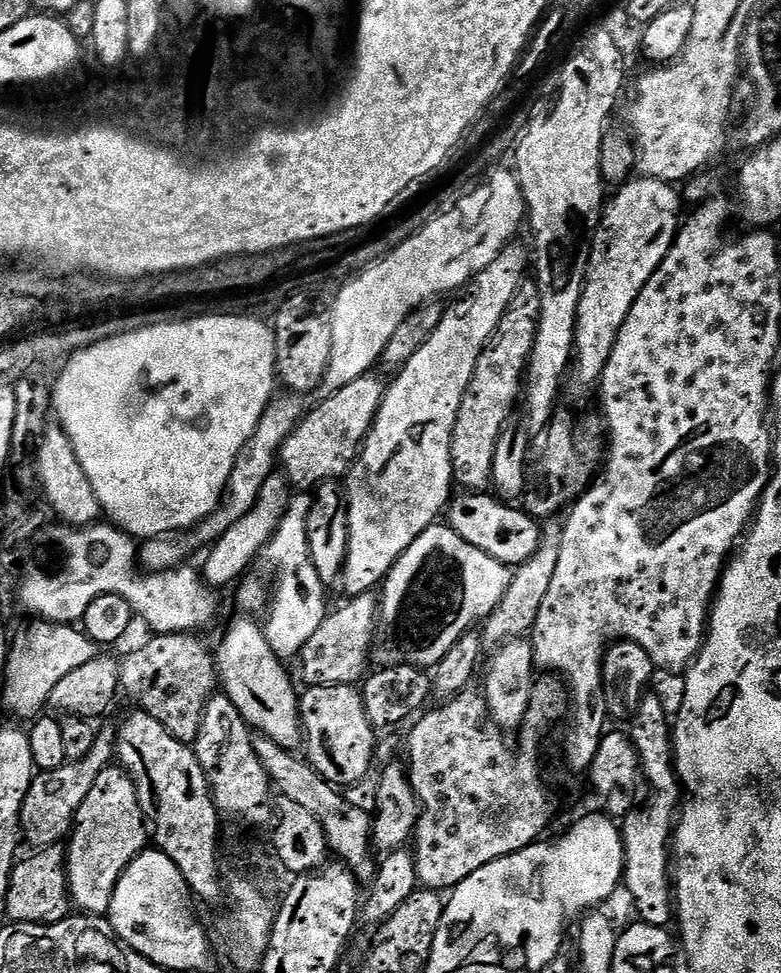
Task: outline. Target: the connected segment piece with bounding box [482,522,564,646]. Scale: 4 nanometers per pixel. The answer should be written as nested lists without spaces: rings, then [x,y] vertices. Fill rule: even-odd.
[[[548,522],[543,525],[538,550],[526,562],[522,562],[512,574],[512,581],[502,594],[502,602],[489,614],[482,624],[482,639],[485,645],[503,645],[509,640],[524,638],[532,631],[538,618],[538,610],[542,610],[542,601],[550,591],[550,582],[554,579],[554,570],[558,567],[558,550],[562,546],[563,527],[559,523]]]

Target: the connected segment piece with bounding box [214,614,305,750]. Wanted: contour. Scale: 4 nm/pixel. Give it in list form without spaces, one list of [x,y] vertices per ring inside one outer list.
[[[237,615],[237,620],[228,628],[220,649],[214,655],[219,683],[223,695],[238,706],[238,714],[247,722],[249,728],[278,742],[289,750],[296,750],[305,743],[304,729],[300,723],[300,696],[296,692],[297,681],[287,672],[285,661],[276,657],[270,650],[270,642],[264,637],[264,629],[255,619],[247,615]]]

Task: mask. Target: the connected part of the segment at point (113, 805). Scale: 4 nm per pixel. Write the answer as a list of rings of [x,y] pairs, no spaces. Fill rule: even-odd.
[[[123,767],[104,768],[102,774],[94,778],[94,787],[90,794],[86,794],[86,802],[82,802],[78,810],[76,823],[66,844],[71,903],[75,907],[77,904],[81,913],[104,916],[112,904],[120,875],[149,844],[150,824],[146,819],[146,810],[140,805],[135,780]]]

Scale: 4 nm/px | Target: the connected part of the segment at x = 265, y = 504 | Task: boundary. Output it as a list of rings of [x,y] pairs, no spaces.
[[[273,474],[266,478],[266,486],[262,486],[262,494],[258,494],[258,502],[252,507],[250,514],[238,518],[238,522],[234,522],[234,526],[230,526],[230,530],[226,530],[226,534],[222,534],[222,538],[211,545],[209,552],[212,553],[209,554],[204,568],[202,567],[202,575],[208,585],[216,590],[220,590],[223,584],[235,585],[249,571],[247,568],[251,566],[252,559],[267,549],[293,495],[287,476]]]

